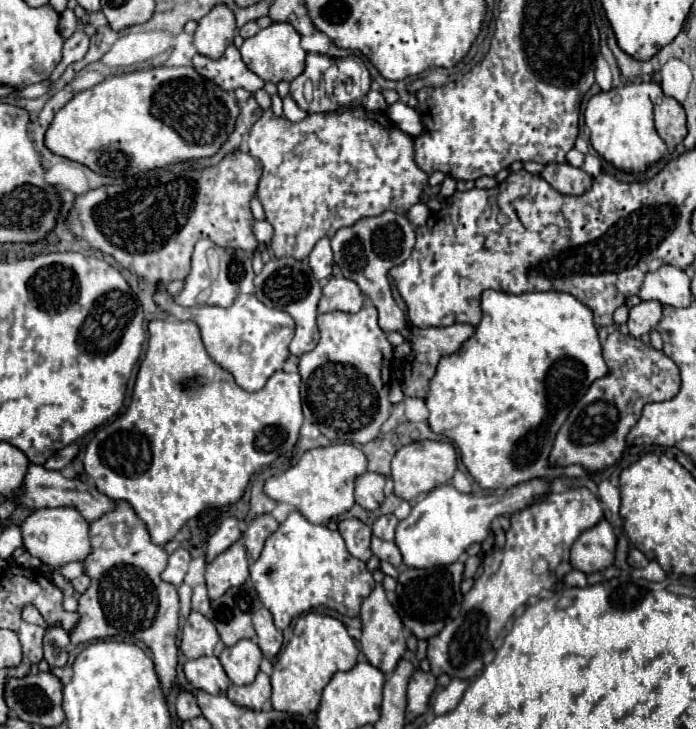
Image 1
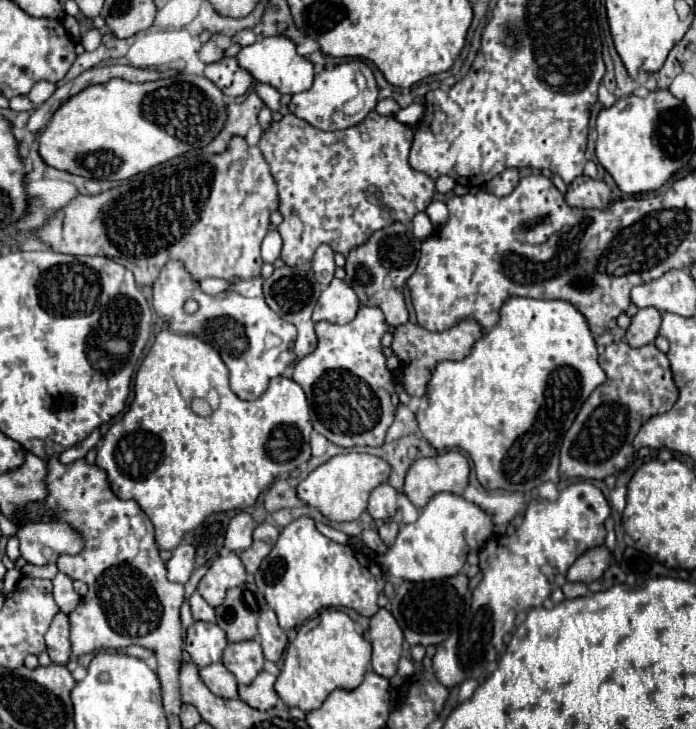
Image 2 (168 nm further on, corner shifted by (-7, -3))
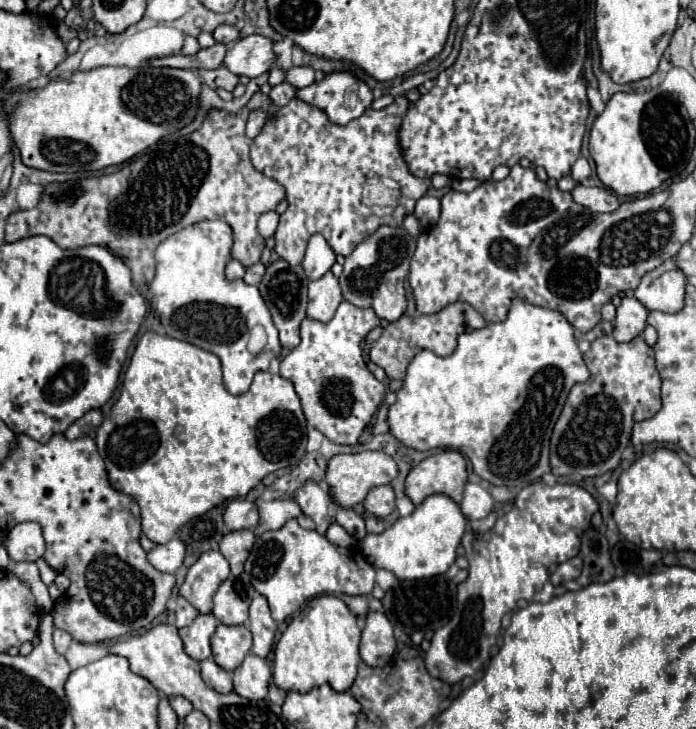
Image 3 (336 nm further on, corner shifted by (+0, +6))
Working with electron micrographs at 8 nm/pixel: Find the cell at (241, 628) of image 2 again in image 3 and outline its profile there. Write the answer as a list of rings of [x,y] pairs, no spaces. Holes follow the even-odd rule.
[[[228,577],[214,595],[212,615],[224,625],[244,625],[248,621],[250,593],[238,577]]]

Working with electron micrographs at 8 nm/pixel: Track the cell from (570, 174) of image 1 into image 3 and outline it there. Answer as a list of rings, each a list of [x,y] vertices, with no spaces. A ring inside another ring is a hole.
[[[580,183],[572,191],[572,197],[576,203],[592,209],[594,213],[612,213],[620,207],[620,199],[604,187],[590,187]]]

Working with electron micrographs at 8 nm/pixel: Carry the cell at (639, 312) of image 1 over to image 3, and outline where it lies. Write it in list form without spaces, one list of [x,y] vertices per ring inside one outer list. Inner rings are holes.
[[[624,297],[620,307],[616,309],[616,319],[612,323],[614,325],[612,337],[616,341],[632,341],[644,331],[646,317],[648,317],[648,311],[638,299]]]

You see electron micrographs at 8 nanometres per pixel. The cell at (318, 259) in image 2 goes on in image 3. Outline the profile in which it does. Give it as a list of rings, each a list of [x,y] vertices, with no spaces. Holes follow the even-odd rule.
[[[314,235],[306,247],[306,255],[302,261],[302,267],[306,271],[308,279],[320,279],[330,271],[330,267],[336,263],[336,255],[332,247],[326,243],[324,237]]]

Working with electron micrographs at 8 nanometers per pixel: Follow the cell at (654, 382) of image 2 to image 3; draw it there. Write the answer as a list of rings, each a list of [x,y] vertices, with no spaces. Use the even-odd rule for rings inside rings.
[[[600,337],[590,343],[590,349],[584,353],[590,377],[584,383],[576,383],[566,399],[560,419],[554,425],[550,439],[550,467],[554,475],[580,475],[580,477],[598,477],[606,471],[614,471],[620,465],[622,451],[630,443],[634,417],[636,421],[650,419],[660,409],[660,377],[654,365],[654,349],[646,345],[642,337],[632,339],[630,343],[616,343],[612,337]]]

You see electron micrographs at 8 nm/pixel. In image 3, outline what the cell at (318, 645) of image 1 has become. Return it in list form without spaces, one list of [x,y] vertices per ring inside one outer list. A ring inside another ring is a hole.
[[[320,595],[306,603],[306,607],[288,623],[286,631],[274,649],[274,683],[284,691],[306,693],[312,687],[328,683],[334,691],[348,691],[356,679],[360,627],[356,615],[346,603],[334,595]]]

